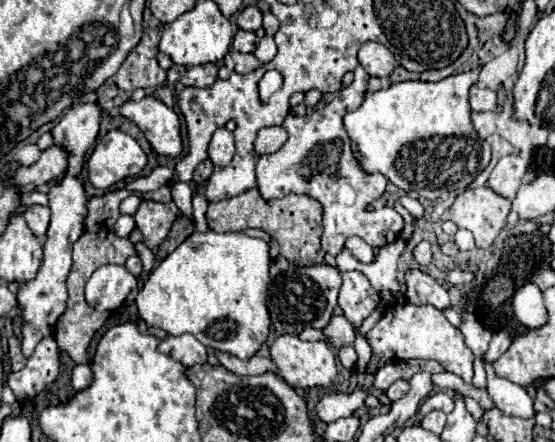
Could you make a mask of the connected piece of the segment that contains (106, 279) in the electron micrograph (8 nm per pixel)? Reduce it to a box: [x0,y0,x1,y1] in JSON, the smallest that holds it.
[86,265,138,311]

